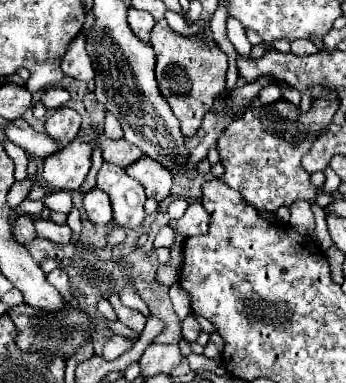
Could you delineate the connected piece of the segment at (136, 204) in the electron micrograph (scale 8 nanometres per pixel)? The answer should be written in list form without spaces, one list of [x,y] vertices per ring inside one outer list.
[[[105,162],[97,174],[97,186],[109,194],[113,220],[125,230],[137,230],[145,222],[143,204],[147,200],[143,186],[131,180],[121,166]]]

